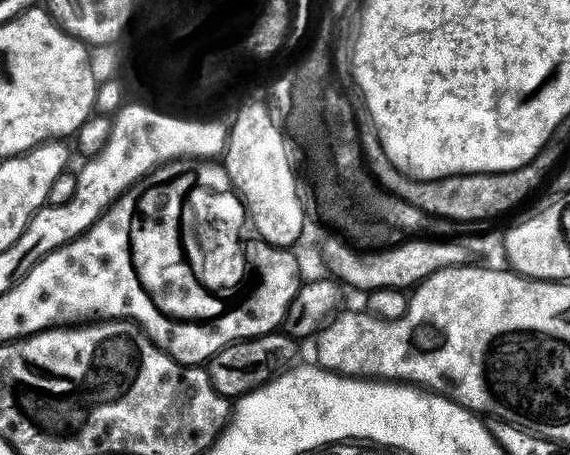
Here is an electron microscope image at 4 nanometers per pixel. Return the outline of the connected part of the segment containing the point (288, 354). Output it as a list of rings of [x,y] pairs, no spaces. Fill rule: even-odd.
[[[287,334],[259,336],[253,340],[237,340],[229,348],[223,348],[207,365],[207,372],[214,386],[229,400],[239,401],[241,396],[248,396],[264,388],[277,376],[284,375],[297,363],[296,355],[301,346]],[[296,360],[296,361],[295,361]]]

